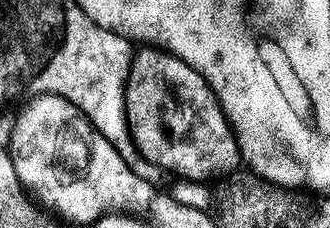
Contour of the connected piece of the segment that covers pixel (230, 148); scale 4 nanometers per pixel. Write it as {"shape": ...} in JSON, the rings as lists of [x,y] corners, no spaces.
{"shape":[[[141,50],[144,51],[132,59],[127,92],[128,124],[137,151],[145,154],[155,167],[174,170],[193,183],[203,183],[203,178],[215,174],[233,173],[242,162],[240,143],[208,81],[167,50]]]}

